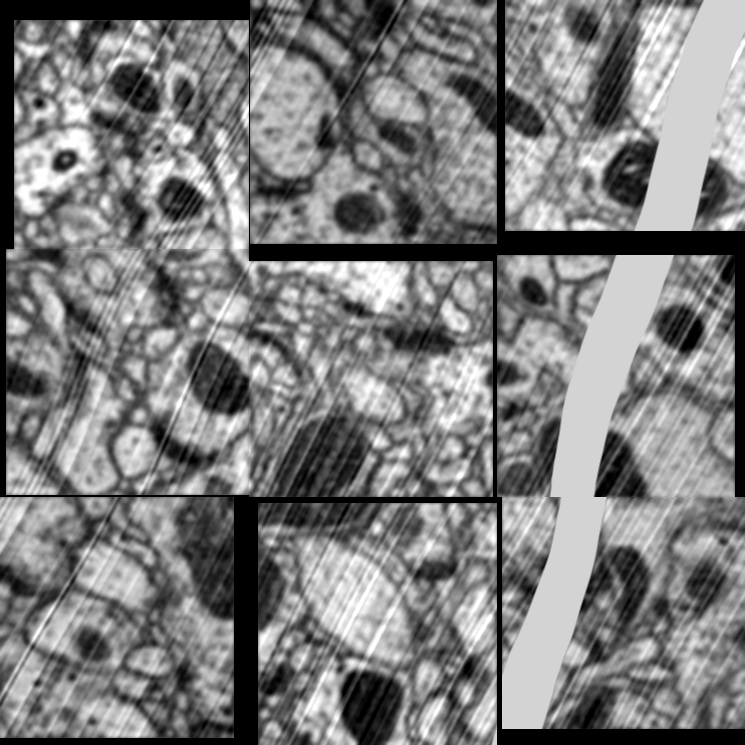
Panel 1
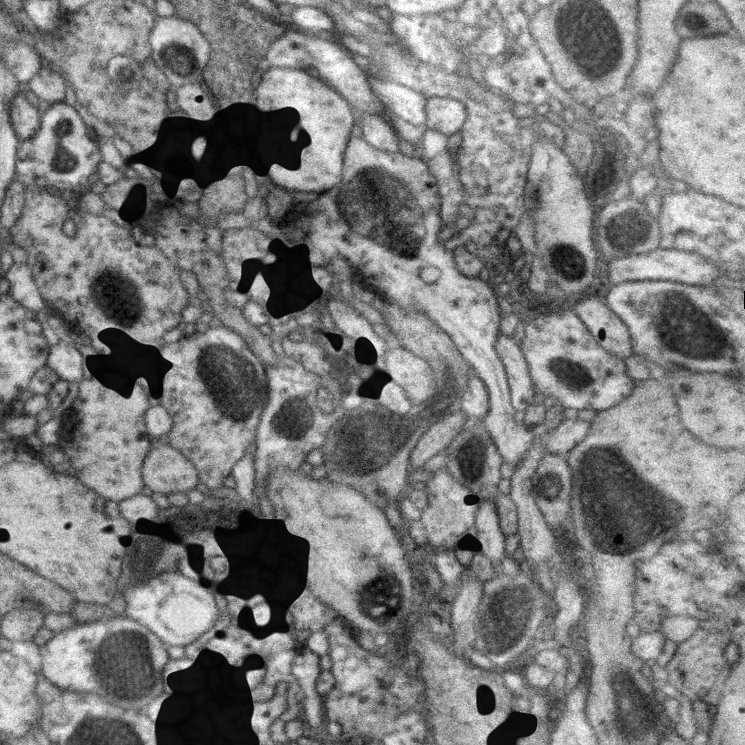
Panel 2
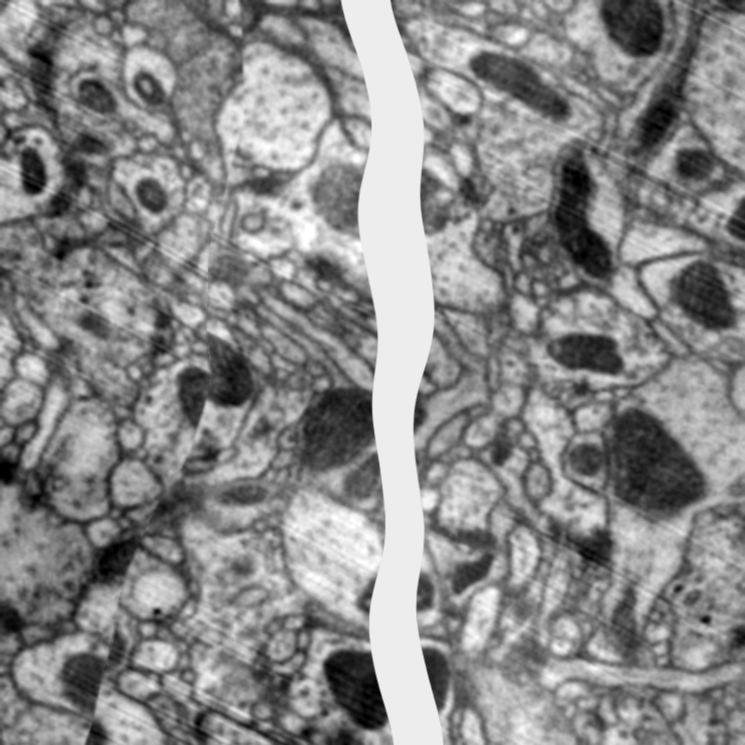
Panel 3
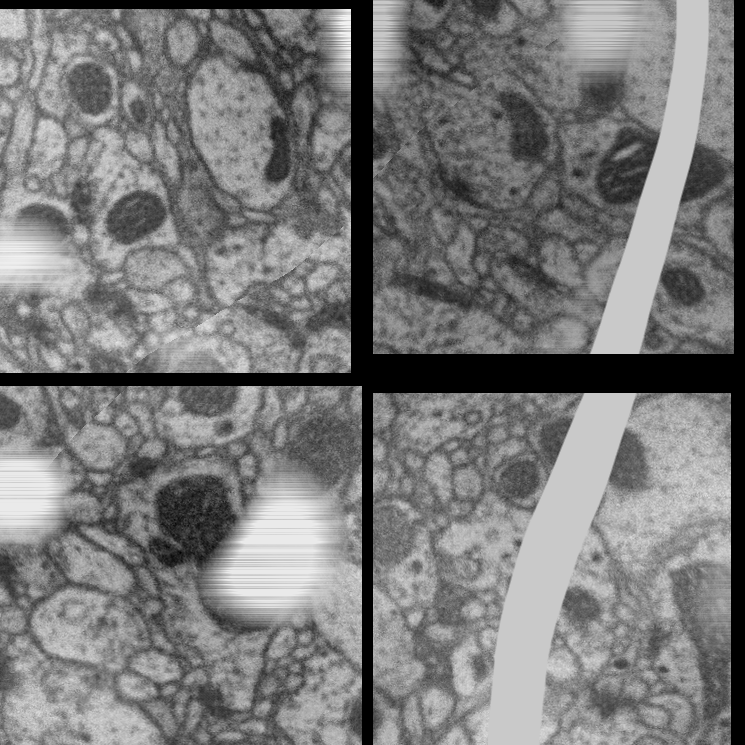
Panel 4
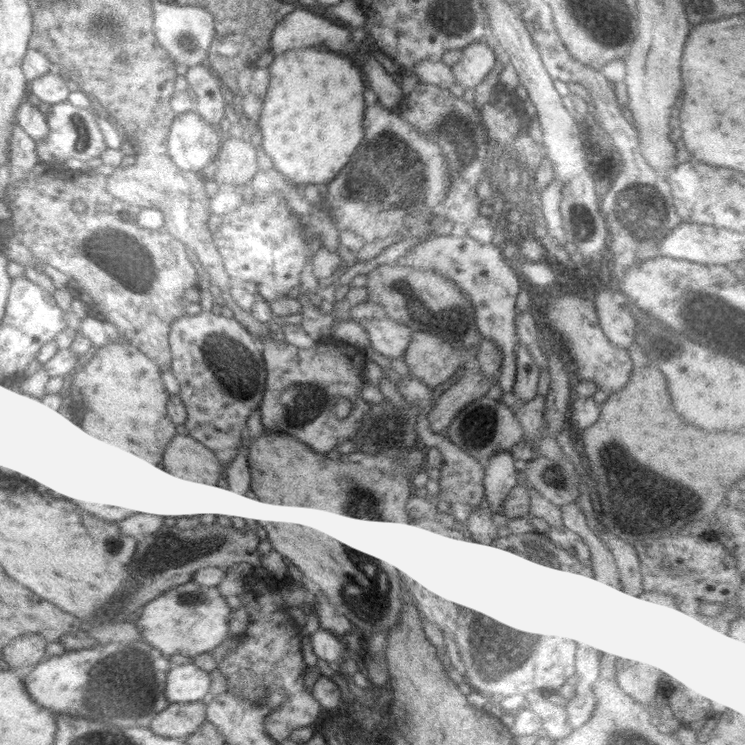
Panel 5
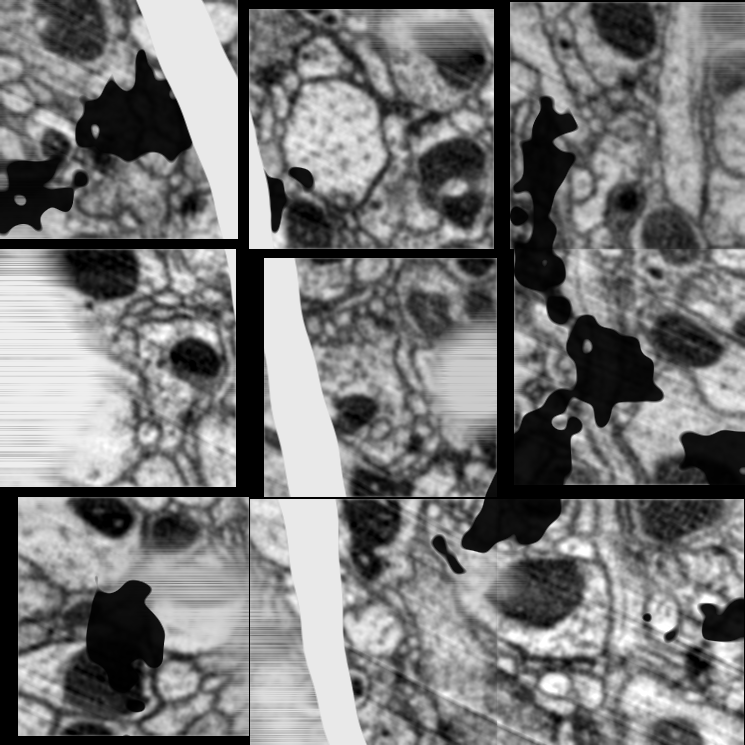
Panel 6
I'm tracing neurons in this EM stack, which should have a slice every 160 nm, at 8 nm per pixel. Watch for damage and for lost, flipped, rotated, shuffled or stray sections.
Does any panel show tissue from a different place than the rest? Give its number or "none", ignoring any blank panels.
none

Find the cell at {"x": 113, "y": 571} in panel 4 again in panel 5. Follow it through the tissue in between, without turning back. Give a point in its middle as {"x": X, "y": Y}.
{"x": 184, "y": 620}

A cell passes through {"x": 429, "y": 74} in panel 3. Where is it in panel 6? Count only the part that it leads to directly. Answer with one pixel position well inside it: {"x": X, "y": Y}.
{"x": 514, "y": 86}

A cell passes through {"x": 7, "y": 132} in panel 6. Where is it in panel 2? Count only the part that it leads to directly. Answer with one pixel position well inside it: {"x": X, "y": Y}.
{"x": 24, "y": 118}

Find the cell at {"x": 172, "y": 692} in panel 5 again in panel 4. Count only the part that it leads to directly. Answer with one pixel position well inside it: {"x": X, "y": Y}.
{"x": 156, "y": 666}

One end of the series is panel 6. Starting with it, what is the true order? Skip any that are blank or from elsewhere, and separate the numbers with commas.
6, 5, 2, 3, 1, 4

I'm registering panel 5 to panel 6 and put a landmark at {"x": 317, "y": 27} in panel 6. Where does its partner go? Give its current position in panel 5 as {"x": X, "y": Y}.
{"x": 291, "y": 3}

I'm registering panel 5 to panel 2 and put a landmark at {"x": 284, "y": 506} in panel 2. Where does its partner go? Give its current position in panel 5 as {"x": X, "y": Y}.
{"x": 286, "y": 499}

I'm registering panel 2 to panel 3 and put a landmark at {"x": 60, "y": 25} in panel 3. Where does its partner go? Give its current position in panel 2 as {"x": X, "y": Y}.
{"x": 93, "y": 3}

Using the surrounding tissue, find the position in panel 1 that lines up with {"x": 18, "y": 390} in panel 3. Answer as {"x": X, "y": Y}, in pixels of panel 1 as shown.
{"x": 24, "y": 361}

